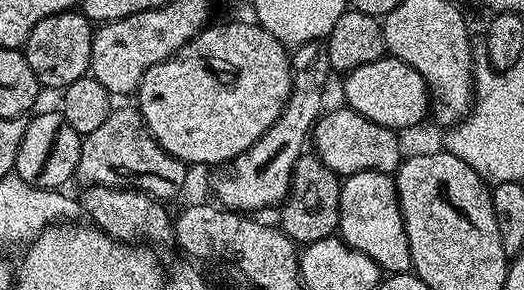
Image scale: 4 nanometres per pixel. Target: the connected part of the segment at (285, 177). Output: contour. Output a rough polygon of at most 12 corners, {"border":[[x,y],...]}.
{"border":[[325,42],[290,55],[280,117],[215,166],[228,211],[277,208],[324,113],[332,76]]}

